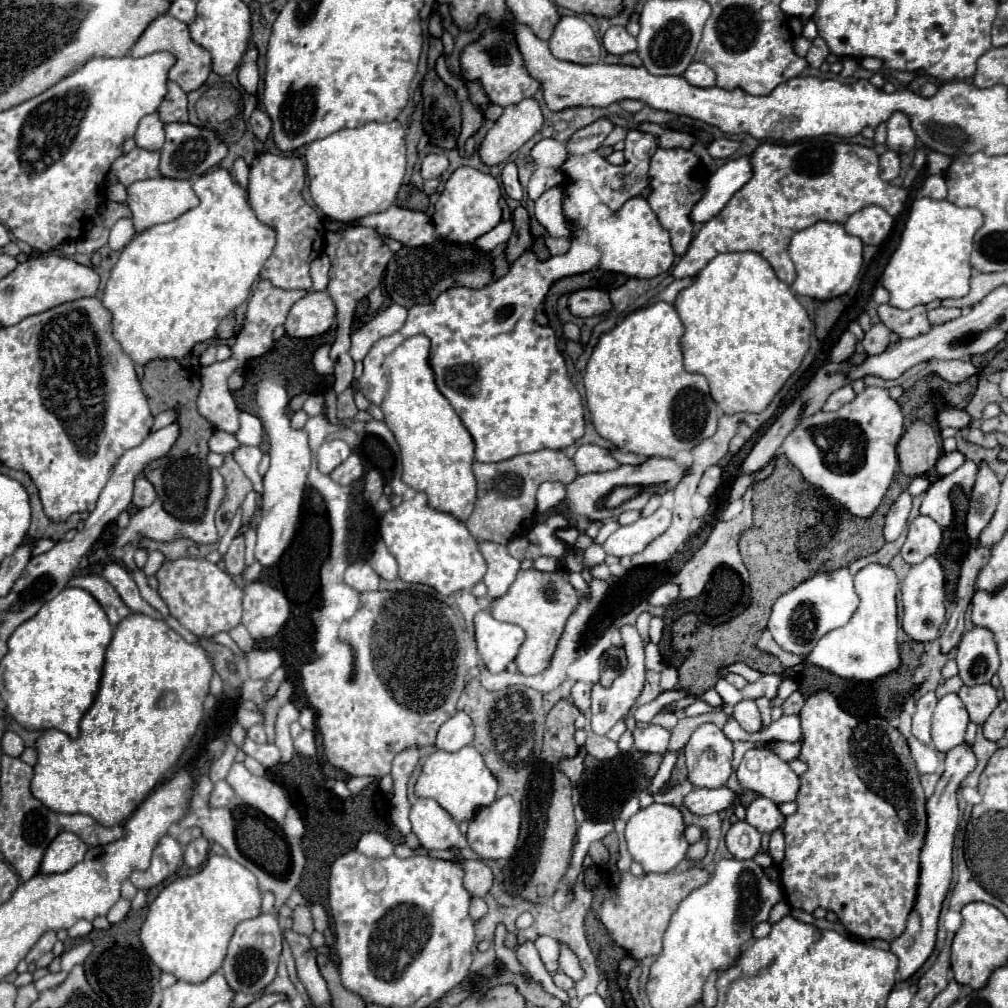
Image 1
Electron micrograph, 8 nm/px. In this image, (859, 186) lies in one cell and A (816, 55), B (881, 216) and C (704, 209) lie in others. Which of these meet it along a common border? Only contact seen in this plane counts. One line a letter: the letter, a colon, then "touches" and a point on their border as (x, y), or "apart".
A: apart
B: touches (870, 205)
C: touches (735, 192)

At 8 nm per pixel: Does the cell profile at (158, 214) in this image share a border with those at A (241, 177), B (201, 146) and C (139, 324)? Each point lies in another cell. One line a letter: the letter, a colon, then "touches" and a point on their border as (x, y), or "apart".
A: apart
B: touches (177, 178)
C: touches (181, 214)

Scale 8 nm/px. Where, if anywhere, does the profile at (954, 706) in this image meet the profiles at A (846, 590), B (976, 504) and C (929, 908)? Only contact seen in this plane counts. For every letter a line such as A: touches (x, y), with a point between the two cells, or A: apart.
A: apart
B: apart
C: touches (954, 747)

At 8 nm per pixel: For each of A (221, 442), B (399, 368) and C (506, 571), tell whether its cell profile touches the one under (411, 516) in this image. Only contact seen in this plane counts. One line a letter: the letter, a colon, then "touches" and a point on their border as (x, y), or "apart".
A: apart
B: touches (438, 509)
C: touches (481, 552)

